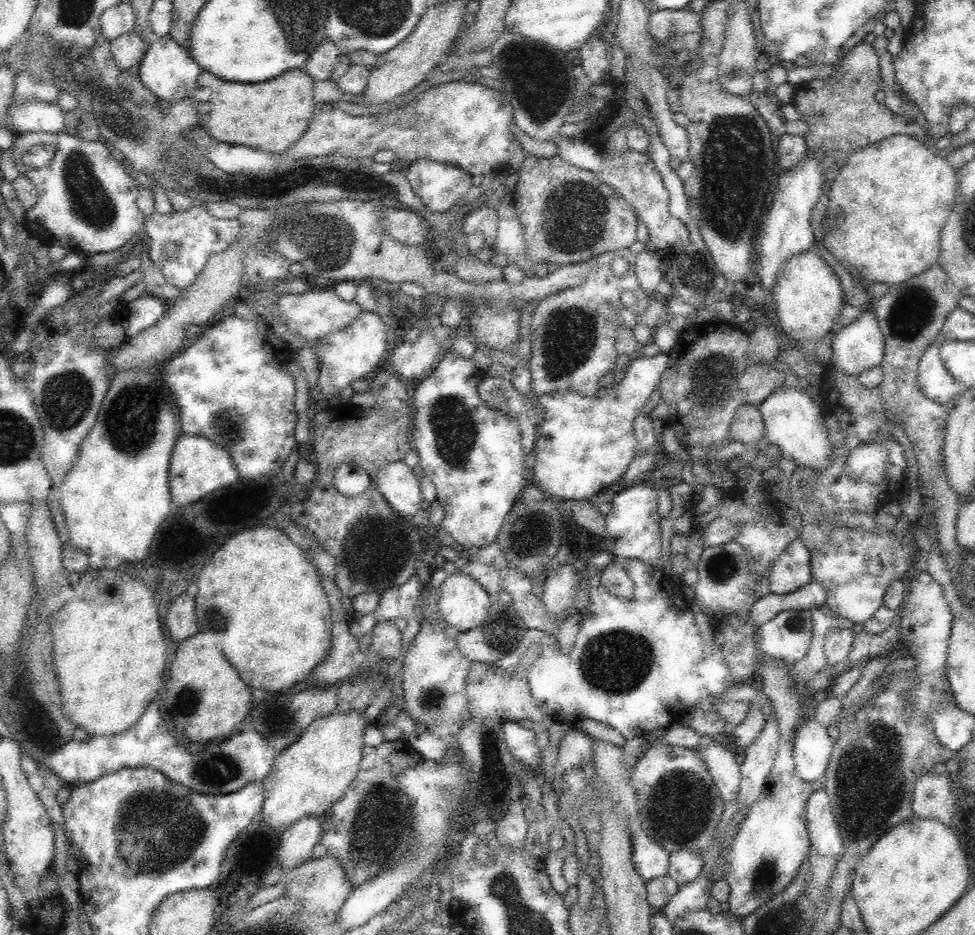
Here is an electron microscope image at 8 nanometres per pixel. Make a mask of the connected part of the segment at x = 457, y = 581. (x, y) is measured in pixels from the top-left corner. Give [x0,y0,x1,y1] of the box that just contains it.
[436,571,492,633]

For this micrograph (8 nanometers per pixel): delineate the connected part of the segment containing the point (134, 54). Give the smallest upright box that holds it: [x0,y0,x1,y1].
[110,31,152,72]

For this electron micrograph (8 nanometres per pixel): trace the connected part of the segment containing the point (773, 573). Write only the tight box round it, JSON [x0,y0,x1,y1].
[768,536,812,594]

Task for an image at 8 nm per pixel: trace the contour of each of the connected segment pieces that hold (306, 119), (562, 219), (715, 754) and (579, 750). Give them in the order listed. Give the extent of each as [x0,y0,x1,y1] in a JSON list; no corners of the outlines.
[[190,69,317,154],[512,154,638,272],[701,742,740,804],[556,725,594,778]]

